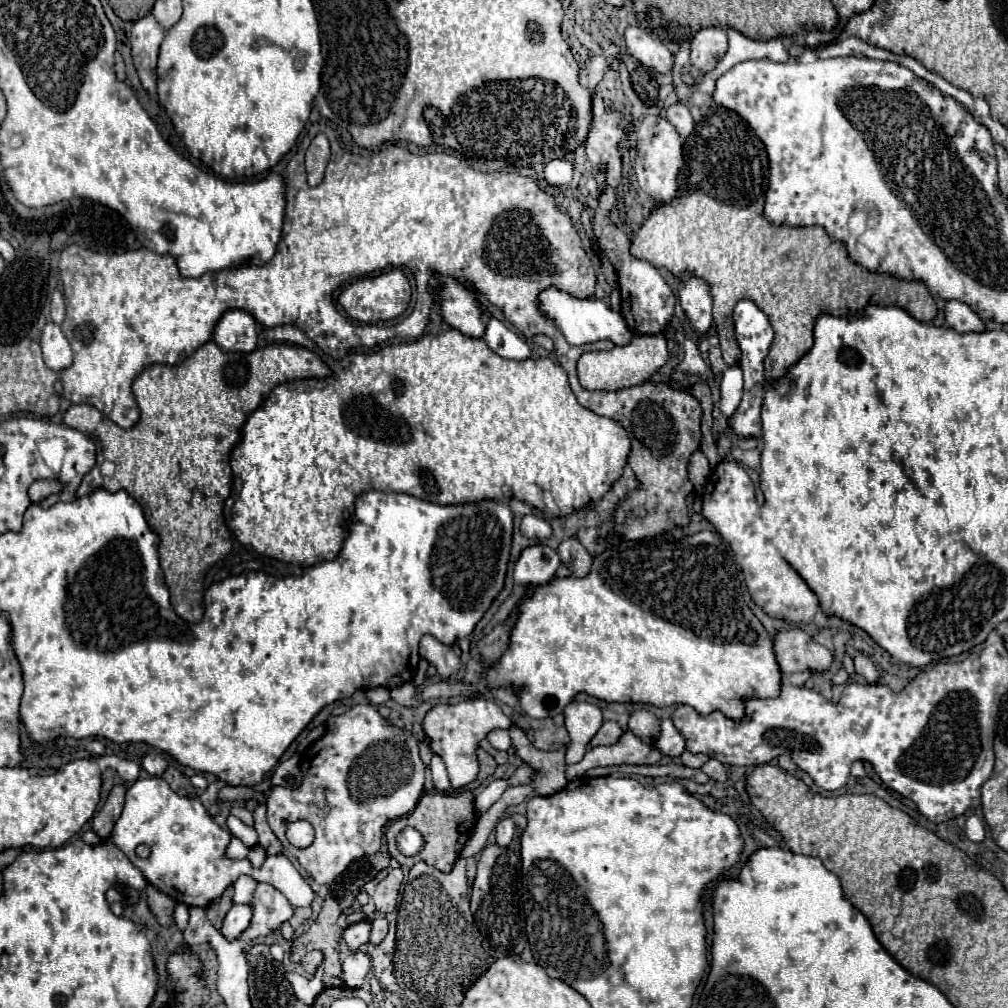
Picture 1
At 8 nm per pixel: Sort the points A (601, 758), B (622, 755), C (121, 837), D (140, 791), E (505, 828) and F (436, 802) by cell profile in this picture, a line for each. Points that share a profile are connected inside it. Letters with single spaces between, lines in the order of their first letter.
A B
C D
E
F

